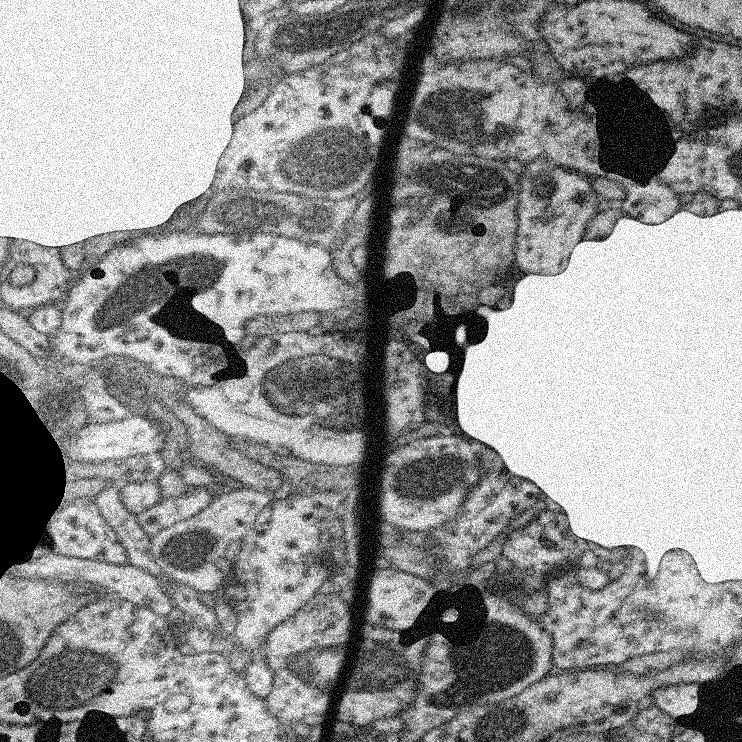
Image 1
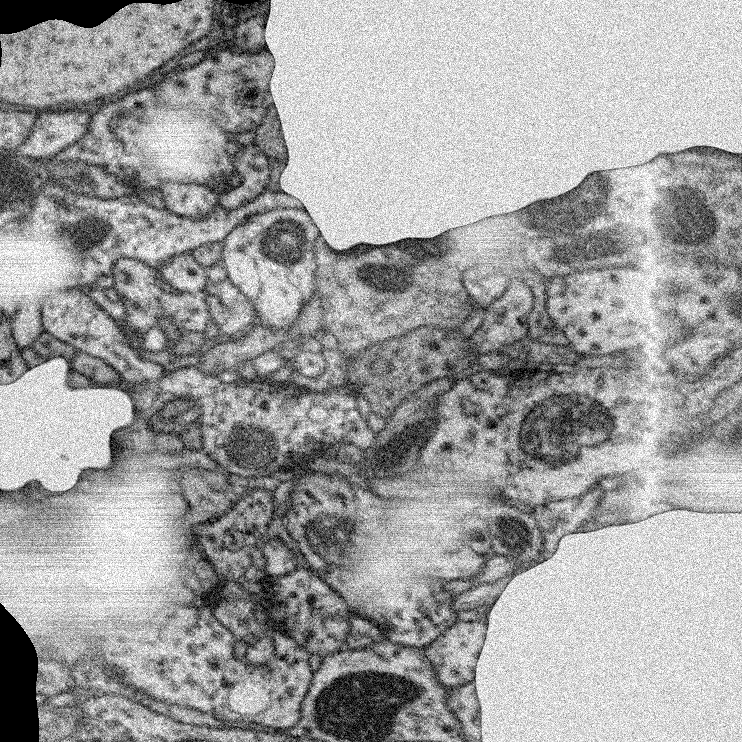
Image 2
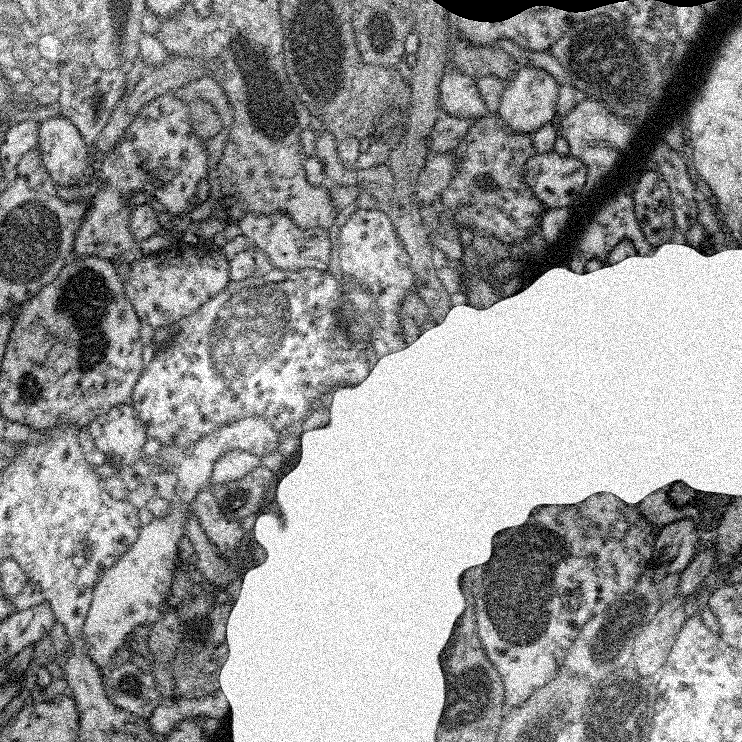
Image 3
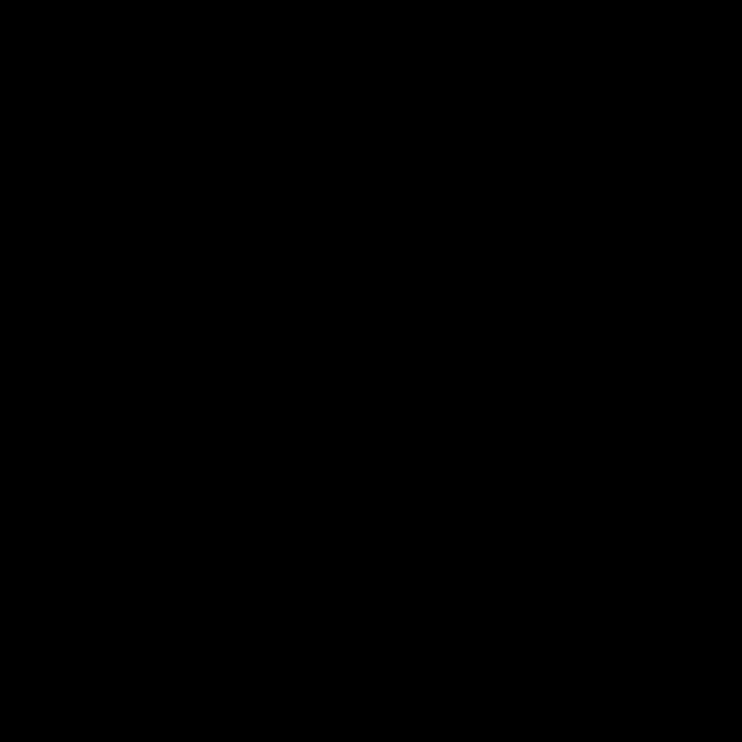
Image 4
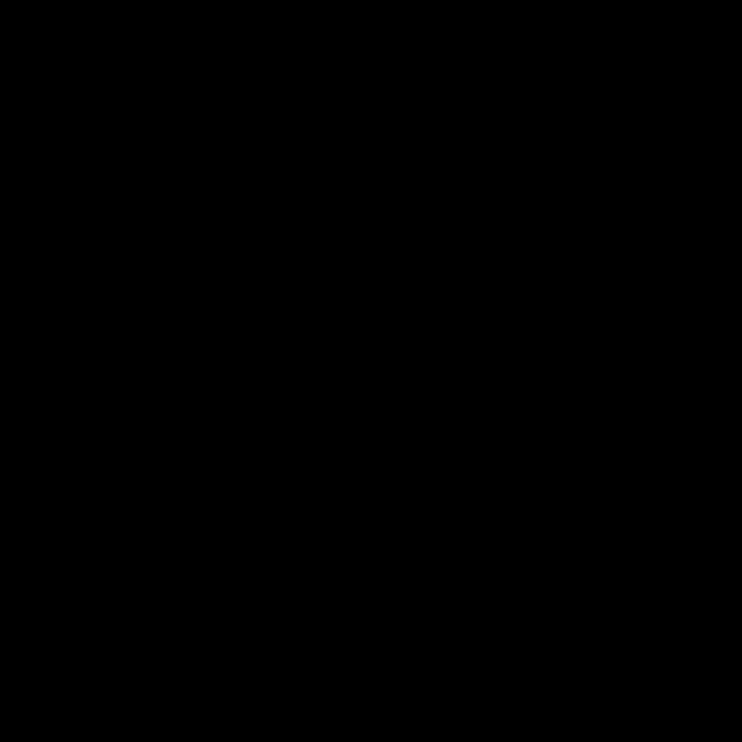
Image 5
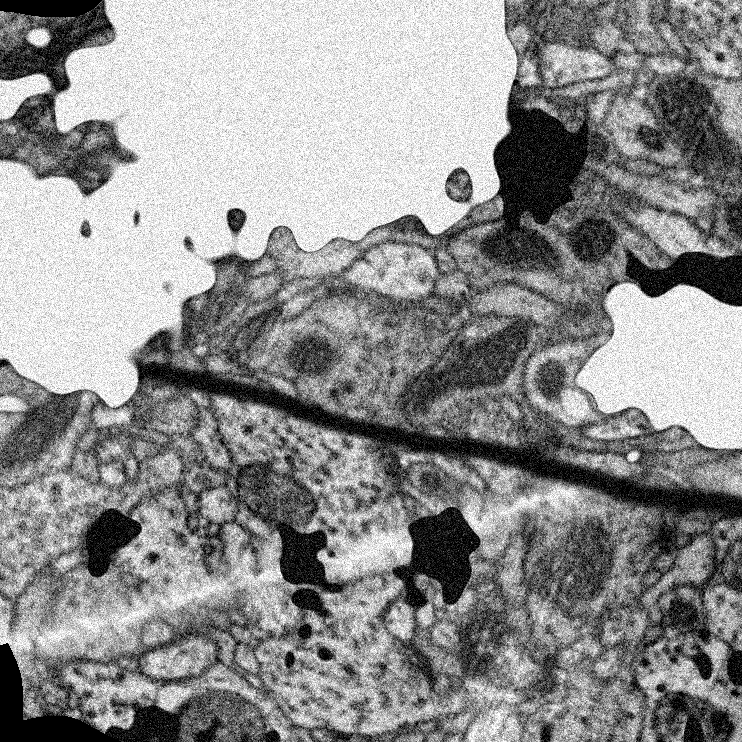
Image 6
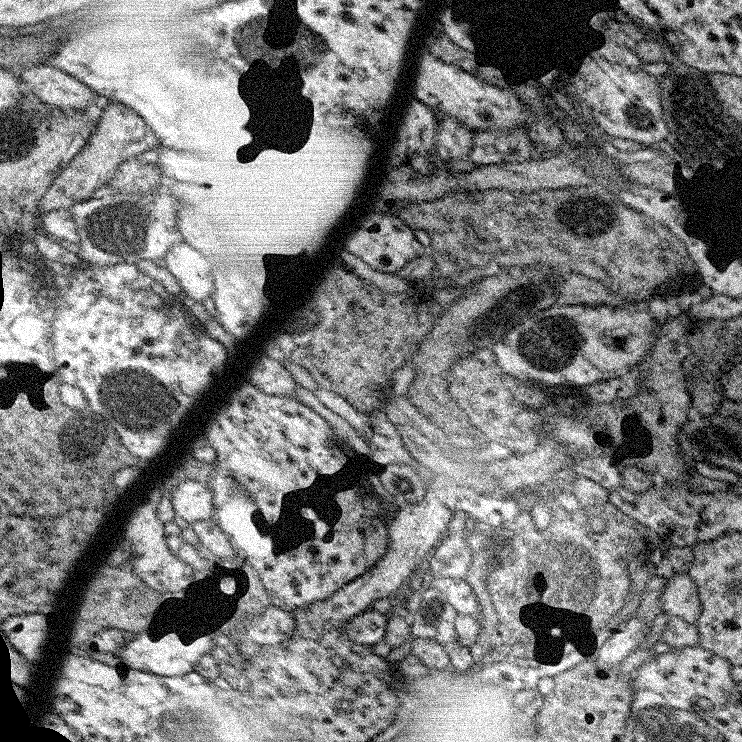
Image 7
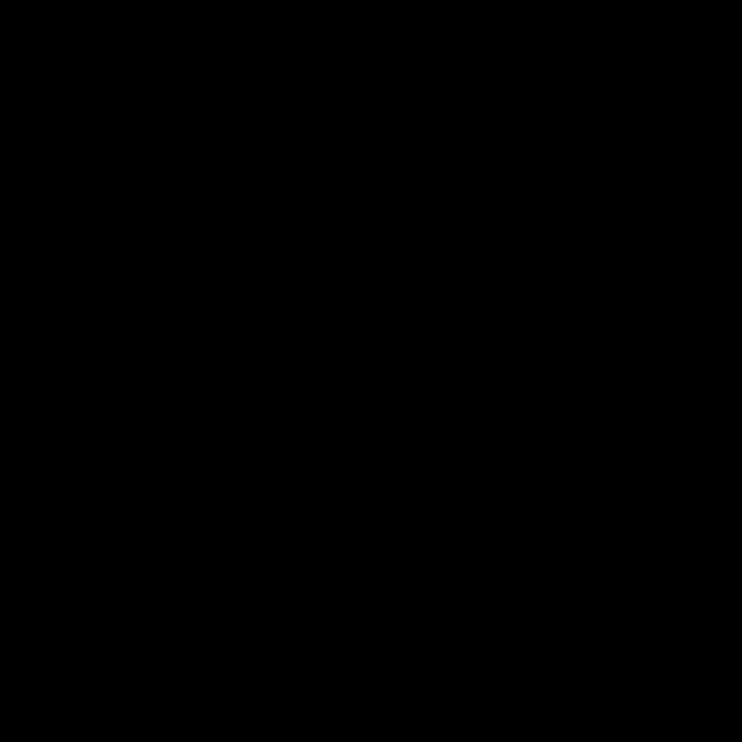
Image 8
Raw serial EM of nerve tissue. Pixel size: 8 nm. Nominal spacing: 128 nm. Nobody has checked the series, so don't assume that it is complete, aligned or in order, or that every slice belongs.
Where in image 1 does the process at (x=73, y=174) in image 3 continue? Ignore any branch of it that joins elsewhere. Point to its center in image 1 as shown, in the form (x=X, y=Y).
(x=691, y=703)

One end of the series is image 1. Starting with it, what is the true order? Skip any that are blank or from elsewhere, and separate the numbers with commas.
1, 2, 3, 6, 7

